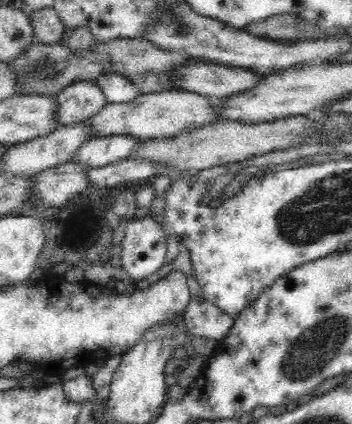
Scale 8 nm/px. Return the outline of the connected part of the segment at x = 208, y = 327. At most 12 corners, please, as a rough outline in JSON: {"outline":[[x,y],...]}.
{"outline":[[190,299],[188,332],[219,344],[235,318],[207,301]]}

